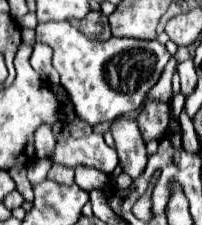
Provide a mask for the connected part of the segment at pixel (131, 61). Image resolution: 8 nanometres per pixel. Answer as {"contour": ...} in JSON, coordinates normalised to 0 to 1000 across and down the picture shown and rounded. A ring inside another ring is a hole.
{"contour":[[[342,98],[183,107],[173,142],[183,187],[262,213],[262,293],[371,471],[371,507],[450,560],[678,489],[847,258],[827,213],[777,178],[540,169],[490,187],[431,169]]]}

